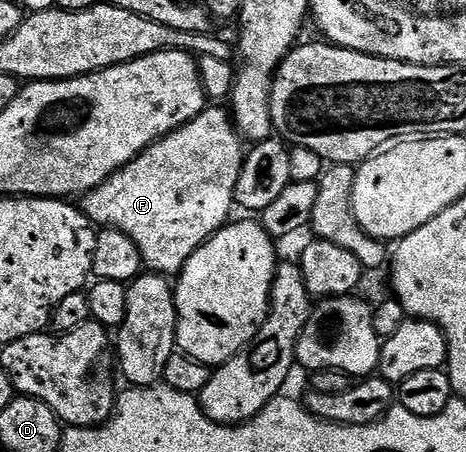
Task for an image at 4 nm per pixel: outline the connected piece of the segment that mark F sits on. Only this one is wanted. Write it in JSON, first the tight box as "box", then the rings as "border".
{"box":[81,107,245,275],"border":[[[208,107],[189,123],[140,151],[128,165],[101,183],[101,187],[84,193],[81,198],[83,214],[96,226],[110,227],[129,235],[129,239],[137,243],[143,264],[150,272],[178,275],[183,272],[188,259],[218,229],[228,224],[244,156],[245,141],[239,136],[230,112],[223,107]]]}

